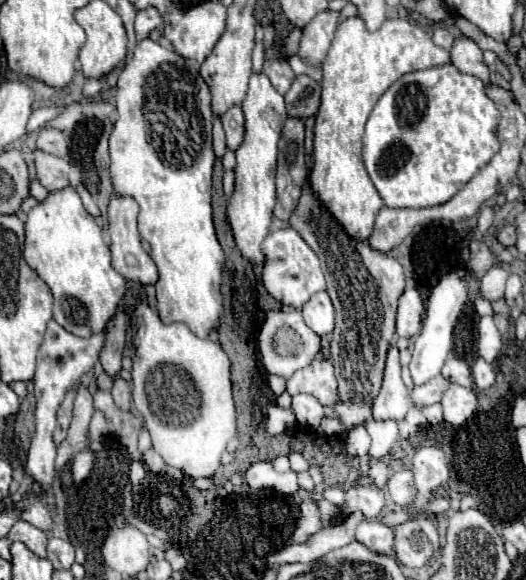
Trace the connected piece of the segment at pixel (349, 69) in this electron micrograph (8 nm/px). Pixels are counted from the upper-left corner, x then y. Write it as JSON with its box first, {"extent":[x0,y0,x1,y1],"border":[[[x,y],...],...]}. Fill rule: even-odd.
{"extent":[308,17,450,241],"border":[[[350,17],[336,27],[332,47],[324,59],[322,101],[314,125],[314,159],[308,175],[316,199],[356,241],[368,241],[382,199],[362,163],[362,135],[366,119],[380,95],[404,73],[448,65],[450,53],[436,47],[430,35],[408,19],[390,19],[378,31],[368,31],[364,21]]]}

